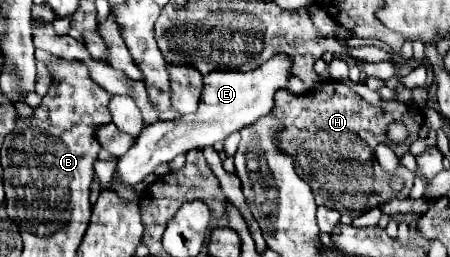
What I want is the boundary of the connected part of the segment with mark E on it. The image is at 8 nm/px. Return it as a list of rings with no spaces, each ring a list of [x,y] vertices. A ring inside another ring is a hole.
[[[276,55],[254,71],[212,71],[204,77],[204,89],[200,97],[198,111],[172,121],[158,121],[142,129],[136,143],[130,147],[126,155],[118,159],[114,179],[110,181],[110,189],[114,185],[132,187],[140,183],[146,175],[154,173],[160,163],[170,163],[176,155],[188,153],[196,147],[210,147],[224,141],[230,133],[240,131],[240,127],[252,125],[256,119],[266,115],[274,107],[274,93],[278,89],[286,89],[288,77],[292,75],[292,63],[288,55]]]

